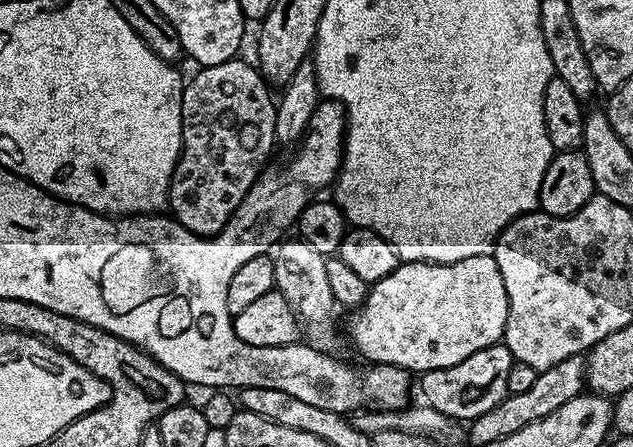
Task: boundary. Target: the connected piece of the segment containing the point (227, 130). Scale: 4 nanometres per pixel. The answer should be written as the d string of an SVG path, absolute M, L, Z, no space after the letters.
M243 59L225 61L199 68L194 78L185 82L182 90L182 154L170 180L168 209L175 221L201 237L212 237L223 229L228 219L240 207L256 179L267 168L266 160L276 149L275 98L270 98L271 86L253 64Z

